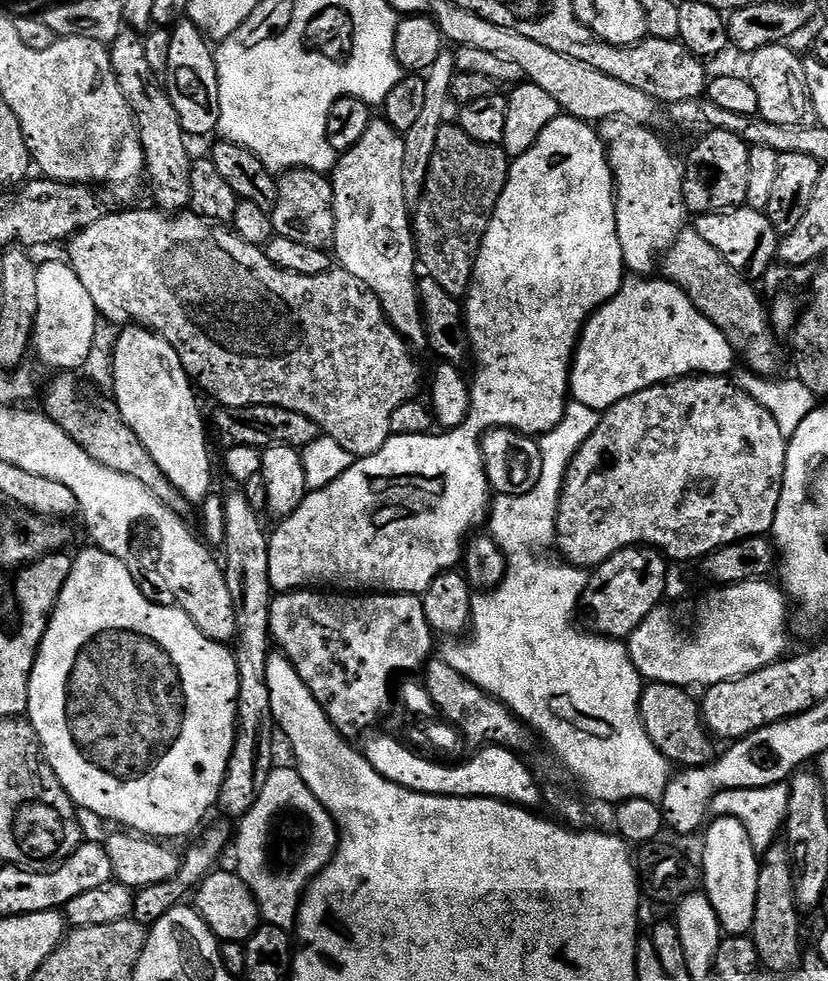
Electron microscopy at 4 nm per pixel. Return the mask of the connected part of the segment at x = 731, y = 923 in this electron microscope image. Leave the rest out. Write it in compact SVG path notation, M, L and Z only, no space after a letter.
M733 816L715 817L707 825L703 836L703 891L718 914L721 929L729 937L747 936L751 933L754 922L754 906L758 894L758 870L760 869L761 857L750 842L750 834L746 834L746 826L742 826L742 822L738 822L738 818Z

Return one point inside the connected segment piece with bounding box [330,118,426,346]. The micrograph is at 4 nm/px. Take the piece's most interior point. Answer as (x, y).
(374, 241)

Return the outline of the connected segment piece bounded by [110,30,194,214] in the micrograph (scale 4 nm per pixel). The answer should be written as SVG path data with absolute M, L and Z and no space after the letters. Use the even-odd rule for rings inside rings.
M135 30L120 32L116 40L112 41L110 51L112 69L118 87L122 90L122 98L126 98L136 120L136 129L144 151L146 176L152 179L155 207L161 212L179 214L190 205L190 170L194 156L193 153L188 153L189 141L178 118L178 110L174 110L165 85L156 81L159 80L157 72L150 70L150 62L146 62L146 46L141 33Z

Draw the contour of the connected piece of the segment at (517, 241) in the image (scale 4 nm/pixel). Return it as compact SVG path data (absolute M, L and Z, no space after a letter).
M561 114L557 116L554 122L550 122L550 126L546 126L546 130L542 130L542 134L538 134L538 142L534 142L534 146L530 146L530 150L526 154L517 156L511 161L508 170L508 181L502 190L502 194L498 198L498 206L494 210L492 221L486 230L484 241L480 247L480 253L476 259L474 274L472 275L472 284L468 287L468 294L466 297L466 327L468 329L468 341L472 343L471 359L474 361L474 368L476 364L476 373L471 373L470 376L472 393L470 394L470 410L468 411L466 422L462 422L462 426L458 426L457 428L441 431L439 433L441 436L436 436L437 434L429 434L427 436L391 435L385 445L382 446L377 453L374 453L372 456L357 459L350 466L350 470L346 470L346 474L342 474L342 478L338 478L333 484L326 486L325 488L309 491L308 495L304 497L302 506L298 506L298 510L294 510L292 516L286 517L285 520L279 521L279 523L275 525L277 527L276 533L273 531L268 541L268 545L270 546L270 582L272 583L273 589L275 589L277 593L294 592L297 590L339 590L344 594L403 594L406 596L420 596L431 586L434 582L434 578L438 578L444 572L453 571L453 569L461 563L466 547L466 541L473 535L474 530L476 530L472 528L478 527L483 520L485 523L486 517L490 512L490 489L488 487L488 479L486 478L486 470L484 469L484 450L482 447L484 433L488 432L491 428L509 428L515 432L523 432L526 436L539 438L543 436L545 432L554 430L554 426L558 426L558 422L562 422L564 411L567 410L570 403L572 359L576 356L576 343L580 341L580 335L584 333L584 326L588 323L588 319L591 318L607 300L614 299L618 294L620 287L625 283L626 269L624 267L624 259L622 258L622 242L618 242L618 230L616 229L616 189L612 178L612 167L608 165L608 154L604 150L604 143L600 140L599 131L597 131L591 123L583 120L575 120L573 116Z

